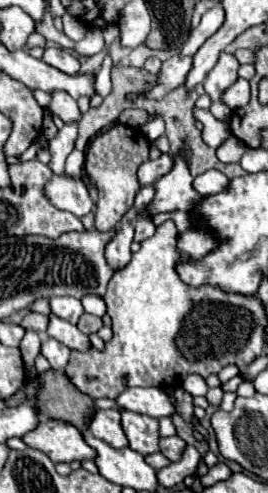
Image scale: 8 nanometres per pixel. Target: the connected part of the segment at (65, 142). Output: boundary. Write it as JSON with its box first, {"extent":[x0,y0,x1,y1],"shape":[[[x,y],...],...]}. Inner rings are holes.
{"extent":[47,124,77,174],"shape":[[[65,124],[59,134],[49,142],[49,150],[51,150],[51,162],[47,164],[53,174],[61,174],[63,166],[65,166],[65,158],[69,156],[69,152],[75,148],[75,138],[77,138],[77,124]]]}

